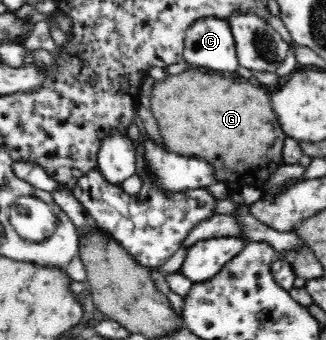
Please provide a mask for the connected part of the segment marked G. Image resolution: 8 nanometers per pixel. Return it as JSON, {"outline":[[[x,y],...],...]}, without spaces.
{"outline":[[[192,68],[176,75],[168,74],[164,79],[156,80],[153,85],[151,98],[149,98],[151,110],[157,119],[157,124],[163,137],[163,143],[168,150],[174,151],[174,153],[180,153],[180,155],[198,155],[198,157],[206,158],[206,161],[208,161],[210,166],[214,168],[214,172],[216,172],[216,182],[222,181],[222,183],[225,183],[233,192],[243,187],[262,189],[264,182],[269,178],[270,174],[274,173],[280,165],[284,165],[282,147],[287,135],[281,128],[278,117],[274,115],[274,109],[272,109],[272,105],[270,105],[270,97],[268,97],[268,93],[266,93],[268,89],[258,89],[258,87],[254,87],[254,83],[235,83],[234,81],[230,81],[230,79],[232,78],[229,76],[211,75],[197,69],[192,70]]]}

